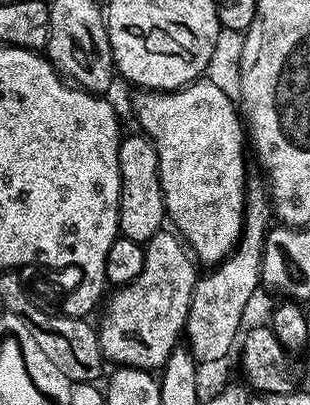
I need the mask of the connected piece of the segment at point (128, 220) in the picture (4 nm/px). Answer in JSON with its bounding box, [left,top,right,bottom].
[118,133,165,244]

